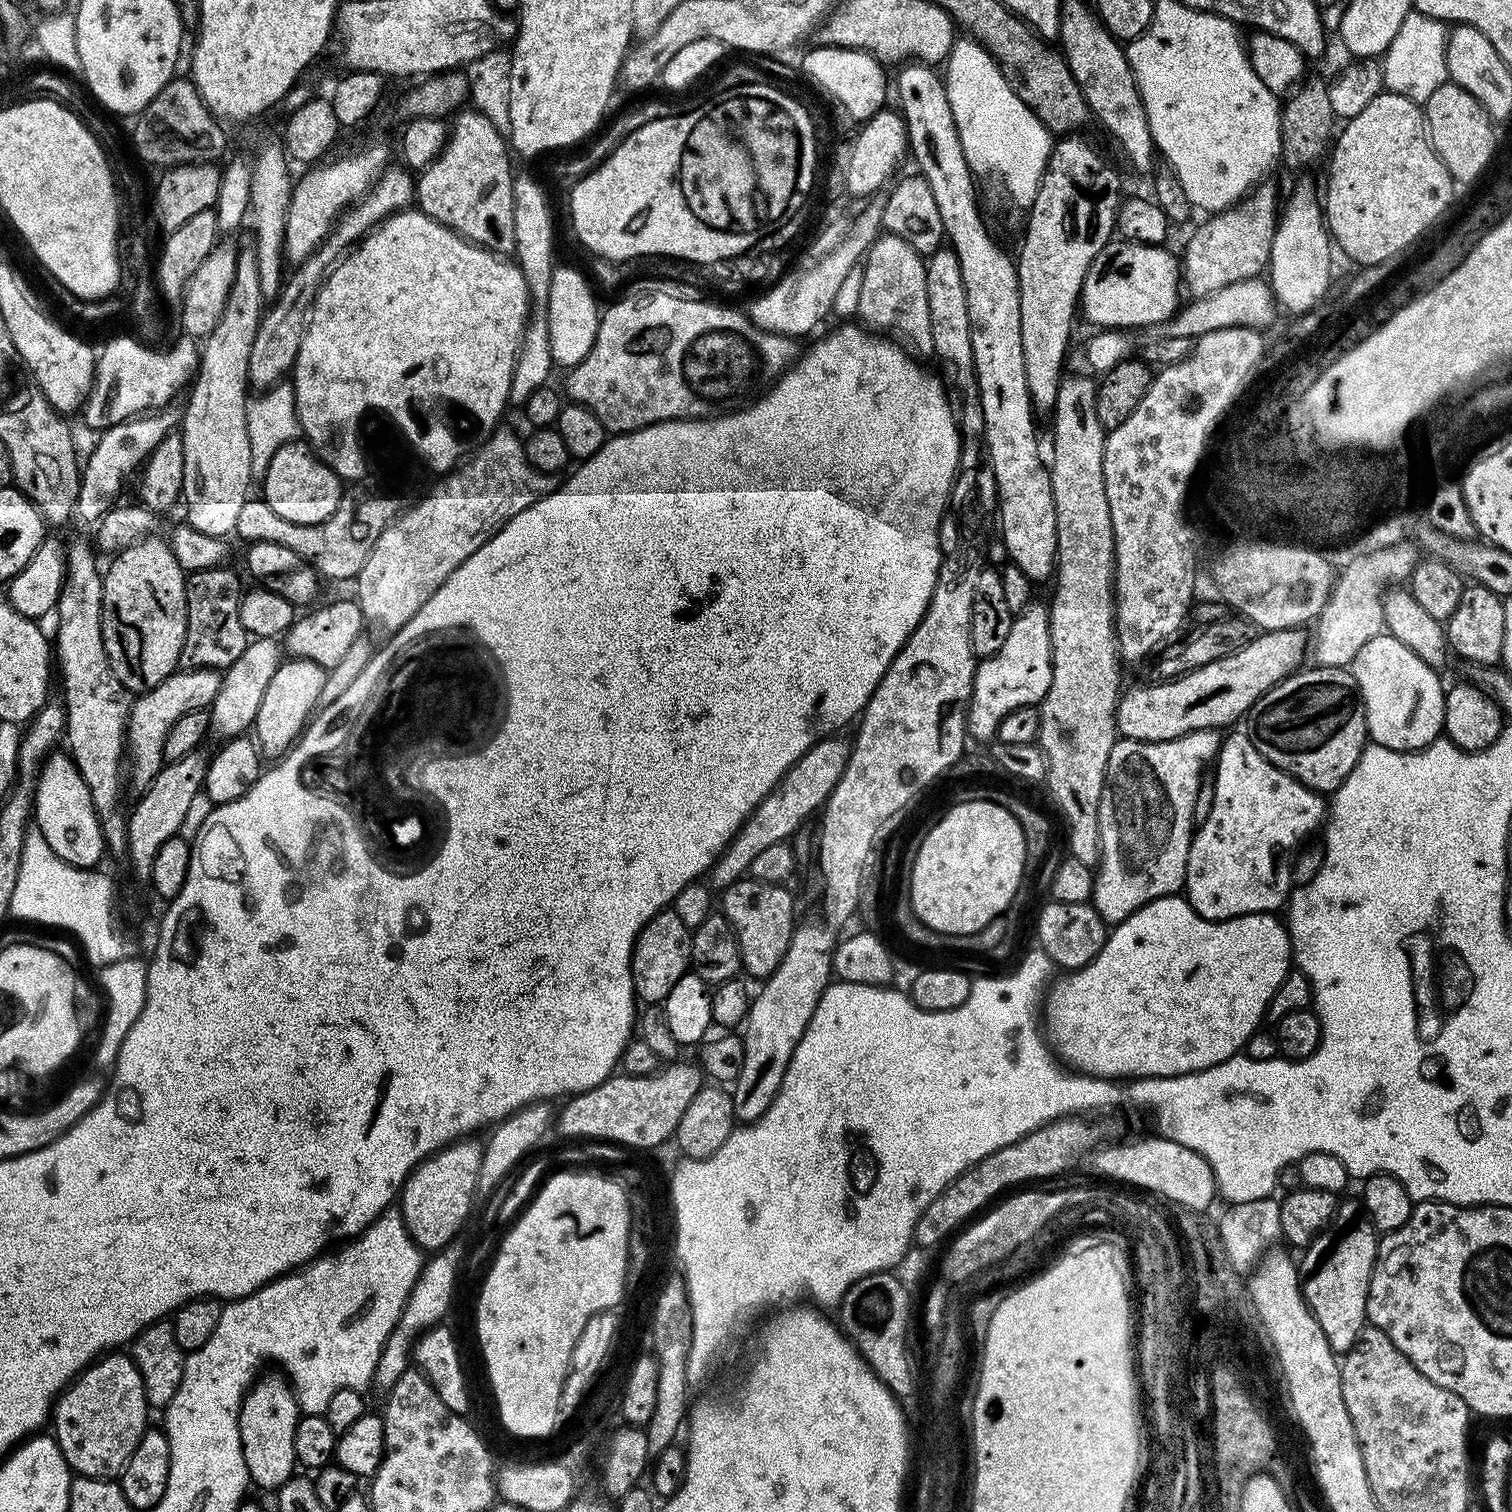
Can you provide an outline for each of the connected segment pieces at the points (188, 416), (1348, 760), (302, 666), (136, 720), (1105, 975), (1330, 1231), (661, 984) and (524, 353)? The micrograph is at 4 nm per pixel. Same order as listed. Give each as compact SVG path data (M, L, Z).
M241 247L236 254L236 273L222 318L218 326L203 341L200 350L200 367L187 393L188 404L183 405L184 419L178 429L182 442L182 462L184 463L184 486L182 505L188 511L186 523L194 530L211 536L231 537L238 526L238 514L250 499L248 487L254 483L251 472L250 439L247 433L247 410L250 401L248 383L248 359L250 346L254 346L254 334L260 325L260 318L266 308L266 297L258 282L258 258L255 247Z
M1311 667L1293 672L1282 682L1275 684L1266 694L1262 694L1248 711L1246 731L1258 754L1265 756L1287 776L1294 777L1298 782L1321 794L1335 794L1342 782L1346 782L1350 770L1354 770L1358 758L1370 740L1364 713L1364 699L1360 697L1358 682L1347 667Z
M288 658L281 663L274 678L270 678L254 725L254 739L265 757L283 757L295 745L310 717L317 711L325 675L326 669L314 662Z
M214 668L177 670L158 686L139 693L133 699L126 735L126 764L128 768L132 767L132 784L136 790L148 788L164 767L164 747L170 726L174 726L182 714L207 709L218 694L221 677L221 673Z
M1180 894L1163 896L1142 906L1134 914L1130 914L1130 918L1126 918L1109 931L1108 940L1102 946L1102 950L1087 966L1061 975L1064 977L1047 989L1042 1000L1042 1028L1049 1045L1069 1069L1083 1072L1085 1076L1097 1076L1103 1080L1117 1082L1149 1076L1185 1076L1226 1062L1243 1049L1250 1034L1254 1034L1263 1025L1260 1023L1265 1023L1270 998L1274 998L1278 986L1282 986L1293 967L1292 939L1288 936L1287 927L1281 921L1279 924L1276 918L1267 912L1255 912L1233 920L1203 920Z
M1341 1199L1336 1206L1336 1215L1332 1217L1328 1227L1303 1249L1301 1256L1304 1257L1299 1257L1300 1290L1318 1326L1322 1326L1322 1334L1326 1334L1326 1342L1330 1342L1333 1352L1337 1354L1349 1352L1366 1327L1368 1319L1366 1298L1370 1290L1370 1276L1376 1265L1377 1243L1376 1227L1368 1220L1368 1213L1364 1211L1363 1203L1359 1199Z
M671 910L654 914L638 934L632 947L632 981L637 1001L641 1005L663 1005L664 999L674 990L678 978L690 971L692 963L692 932L682 918Z
M517 175L512 181L514 190L514 238L516 250L515 263L520 265L526 278L530 300L530 315L524 328L524 337L516 353L516 365L512 368L512 381L508 395L511 407L523 409L524 404L534 394L534 390L549 383L548 375L554 369L552 351L550 350L550 326L548 325L548 295L552 274L558 267L556 261L556 244L552 241L552 212L544 201L544 192L528 176Z

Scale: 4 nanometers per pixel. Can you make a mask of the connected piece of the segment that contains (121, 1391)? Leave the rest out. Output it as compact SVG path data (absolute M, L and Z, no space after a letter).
M105 1354L99 1360L88 1365L63 1392L52 1405L50 1428L54 1433L56 1444L62 1450L68 1467L73 1473L82 1476L93 1476L99 1480L119 1477L123 1472L130 1454L138 1446L142 1434L150 1427L148 1415L148 1399L142 1390L142 1374L138 1374L136 1364L131 1355Z

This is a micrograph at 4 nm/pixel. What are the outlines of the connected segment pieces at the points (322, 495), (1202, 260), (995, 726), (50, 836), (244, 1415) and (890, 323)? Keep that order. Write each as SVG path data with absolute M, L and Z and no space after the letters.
M295 438L279 446L269 462L262 477L264 492L262 498L278 514L278 518L286 518L286 522L299 524L317 524L326 522L330 514L334 514L340 505L342 481L335 470L325 464L315 452L312 445L303 439Z
M1261 182L1244 197L1243 200L1235 203L1230 208L1224 209L1223 212L1218 212L1207 217L1208 221L1205 224L1200 224L1196 228L1196 233L1188 240L1188 245L1184 248L1184 256L1182 252L1182 280L1188 288L1193 292L1193 297L1199 298L1202 296L1208 296L1211 292L1217 292L1222 290L1222 286L1230 286L1234 282L1242 282L1243 280L1255 280L1261 274L1260 271L1265 271L1268 268L1268 259L1272 253L1272 243L1274 242L1274 234L1276 233L1276 225L1278 223L1278 204L1276 208L1276 188L1269 182Z
M1029 603L1013 619L1012 629L1002 646L993 656L985 656L977 663L972 683L972 698L966 708L968 731L971 739L991 741L999 733L1002 718L1019 708L1039 705L1052 677L1052 647L1048 610L1042 603Z
M53 754L44 762L40 770L40 778L36 781L36 803L34 805L34 824L40 829L42 838L50 845L50 850L58 854L67 864L73 864L75 868L95 869L100 859L106 856L106 847L99 818L96 814L94 802L91 801L90 790L83 780L82 774L76 768L75 762L68 754Z
M261 1375L240 1403L240 1441L249 1481L260 1488L279 1490L297 1471L294 1458L294 1426L302 1413L291 1383L283 1375Z
M881 234L868 249L862 265L864 268L862 294L859 295L855 315L869 329L895 338L917 357L931 357L932 319L930 302L926 294L925 257L916 252L914 246L910 246L910 242L897 236Z

